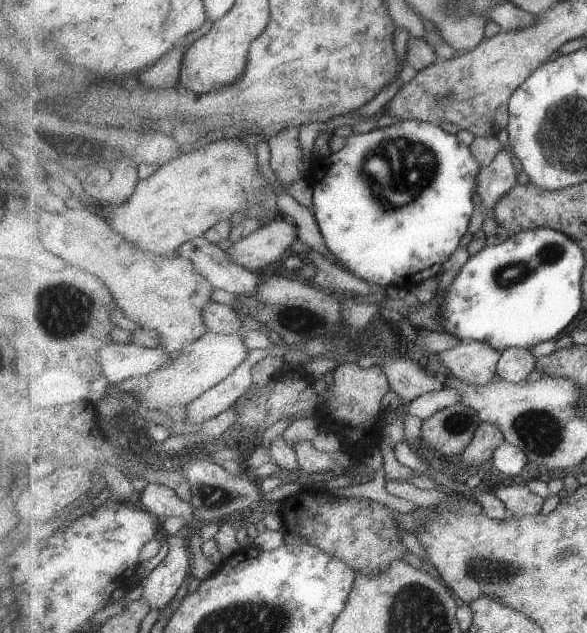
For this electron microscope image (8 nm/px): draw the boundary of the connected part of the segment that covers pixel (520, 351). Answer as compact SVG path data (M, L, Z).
M518 346L508 348L499 361L499 375L513 382L528 379L538 367L539 357L532 351Z

